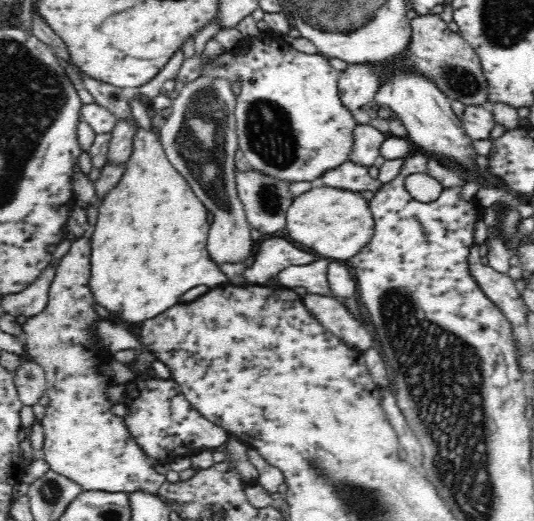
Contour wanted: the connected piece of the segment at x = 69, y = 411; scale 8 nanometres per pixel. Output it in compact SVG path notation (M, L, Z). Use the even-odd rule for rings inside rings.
M85 235L81 238L77 238L75 241L72 241L69 252L59 262L56 275L53 277L50 283L48 303L45 307L45 310L41 311L41 313L38 313L37 315L28 317L26 322L22 325L24 351L25 355L27 356L27 360L38 363L38 365L45 371L46 376L46 396L49 399L49 403L46 405L45 415L41 421L43 434L45 434L42 451L43 459L45 459L45 461L50 465L51 470L59 473L59 475L65 475L65 477L69 477L70 480L73 480L73 482L79 484L79 486L81 486L81 488L83 488L85 491L101 490L111 493L125 492L130 494L135 490L145 490L145 492L157 494L161 484L167 481L166 476L158 473L155 470L155 462L153 459L149 458L149 456L143 452L141 447L137 445L137 442L133 440L133 437L131 437L131 432L129 432L129 428L127 428L127 424L123 423L123 418L113 415L111 407L113 407L114 404L107 398L107 395L105 394L105 389L111 386L112 381L110 381L110 377L106 377L106 375L102 375L102 373L100 373L100 367L105 365L105 363L107 363L109 358L113 357L113 355L109 355L109 353L105 352L101 344L97 344L97 338L95 338L95 334L93 334L95 333L95 330L91 330L95 329L95 323L97 323L99 319L103 320L93 308L93 305L96 304L96 301L94 300L91 288L89 288L91 253L92 246L91 237L89 235Z

